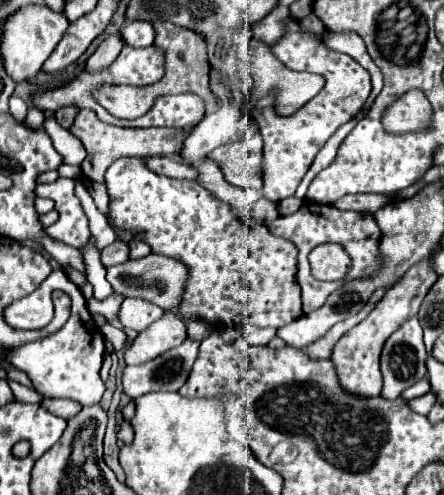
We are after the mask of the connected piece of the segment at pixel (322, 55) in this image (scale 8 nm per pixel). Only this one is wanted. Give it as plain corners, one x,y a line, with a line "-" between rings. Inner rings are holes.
288,21
288,33
276,43
274,55
282,63
288,63
290,71
308,71
308,73
322,73
326,77
326,85
322,91
312,97
304,107
300,107
294,115
280,117
274,109
272,95
262,97
256,105
254,117
260,125
260,133
263,137
263,172
264,172
264,197
272,203
278,203
286,197
292,197
296,187
300,185
302,177
310,169
320,143
326,143
332,133
350,121
356,111
360,111
370,95
370,75
368,71
354,63
348,55
334,53
326,47
322,47
322,41
318,41
310,33
302,33
298,27
298,21

